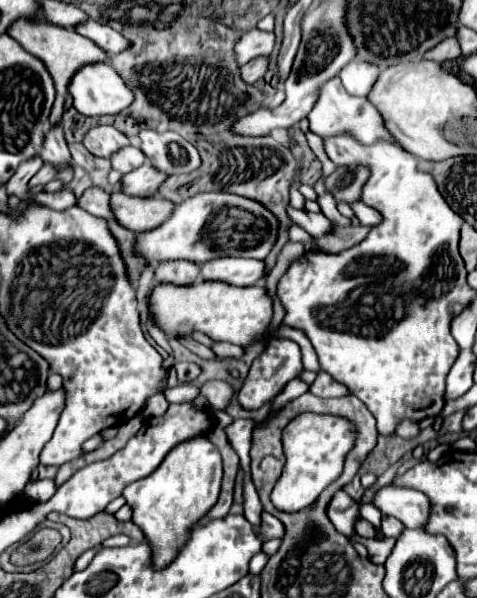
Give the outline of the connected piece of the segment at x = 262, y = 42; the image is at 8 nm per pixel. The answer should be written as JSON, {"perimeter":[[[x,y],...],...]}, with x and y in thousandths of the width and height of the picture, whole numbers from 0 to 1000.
{"perimeter":[[[526,48],[526,52],[509,55],[509,62],[493,75],[501,109],[514,109],[530,95],[564,92],[572,85],[572,75],[577,75],[572,55],[560,55],[560,52],[547,52],[547,48]]]}

